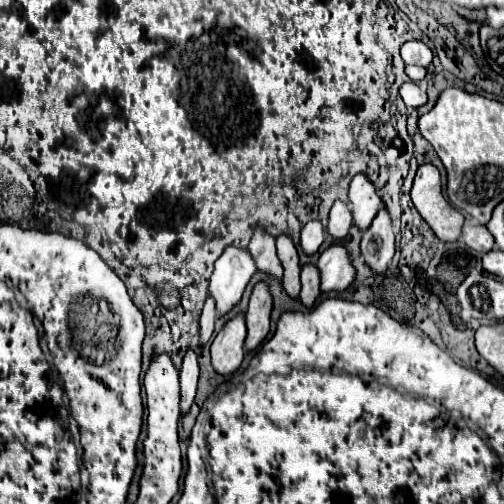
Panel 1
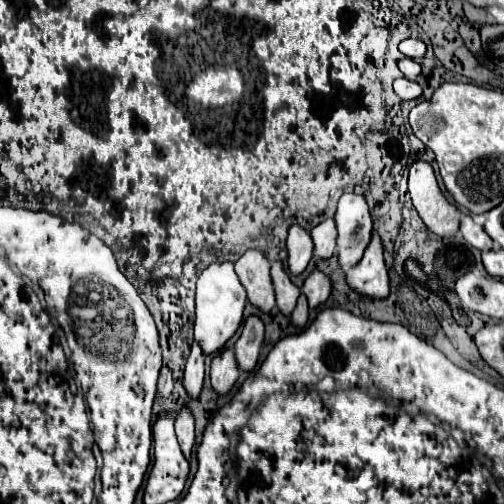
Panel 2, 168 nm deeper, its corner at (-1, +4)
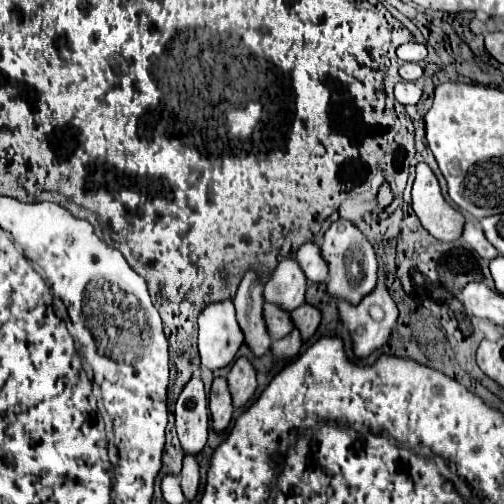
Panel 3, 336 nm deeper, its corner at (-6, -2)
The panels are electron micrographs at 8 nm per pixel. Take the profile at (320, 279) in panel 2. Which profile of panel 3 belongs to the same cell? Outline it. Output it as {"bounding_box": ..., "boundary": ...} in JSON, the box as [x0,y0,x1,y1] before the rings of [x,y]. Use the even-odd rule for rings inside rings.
{"bounding_box":[292,302,322,340],"boundary":[[[304,302],[304,304],[298,306],[292,314],[294,314],[292,320],[294,320],[296,328],[300,328],[300,332],[302,332],[302,338],[308,340],[308,338],[316,332],[316,328],[318,328],[318,324],[320,324],[320,318],[322,318],[322,312],[320,312],[316,306]]]}

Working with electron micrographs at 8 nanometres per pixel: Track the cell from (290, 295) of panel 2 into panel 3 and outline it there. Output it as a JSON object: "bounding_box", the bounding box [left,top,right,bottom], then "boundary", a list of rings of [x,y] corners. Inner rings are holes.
{"bounding_box":[264,304,294,340],"boundary":[[[266,304],[264,310],[266,310],[264,320],[266,320],[272,340],[284,338],[286,334],[290,334],[294,330],[294,322],[290,320],[290,312],[282,312],[282,308],[274,308],[274,304]]]}

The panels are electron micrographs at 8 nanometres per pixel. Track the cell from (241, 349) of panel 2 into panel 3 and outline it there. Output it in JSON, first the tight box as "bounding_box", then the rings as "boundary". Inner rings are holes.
{"bounding_box":[228,358,256,408],"boundary":[[[238,358],[228,374],[234,408],[244,406],[256,392],[256,368],[248,358]]]}

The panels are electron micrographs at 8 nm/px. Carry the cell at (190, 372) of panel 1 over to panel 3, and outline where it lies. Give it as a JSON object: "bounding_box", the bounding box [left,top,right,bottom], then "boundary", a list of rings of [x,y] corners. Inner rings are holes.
{"bounding_box":[180,456,198,500],"boundary":[[[184,456],[182,460],[182,472],[180,472],[180,482],[182,482],[182,490],[186,494],[186,500],[192,500],[196,496],[198,490],[198,462],[194,456]]]}

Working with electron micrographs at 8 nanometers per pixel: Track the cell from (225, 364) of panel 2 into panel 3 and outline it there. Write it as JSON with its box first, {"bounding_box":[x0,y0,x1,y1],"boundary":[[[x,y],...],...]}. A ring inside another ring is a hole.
{"bounding_box":[208,376,234,432],"boundary":[[[224,376],[214,378],[214,384],[210,388],[208,408],[210,408],[212,420],[214,420],[214,430],[222,432],[230,424],[230,418],[232,418],[232,412],[234,412],[232,396],[230,396],[230,390],[228,390],[228,384],[226,384]]]}

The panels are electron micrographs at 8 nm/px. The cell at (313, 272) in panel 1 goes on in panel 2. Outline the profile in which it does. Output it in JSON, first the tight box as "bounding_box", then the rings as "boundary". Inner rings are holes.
{"bounding_box":[291,294,309,328],"boundary":[[[301,294],[299,302],[297,302],[297,308],[291,314],[291,324],[297,326],[297,328],[303,328],[307,324],[307,318],[309,318],[309,306],[305,302],[305,296]]]}

